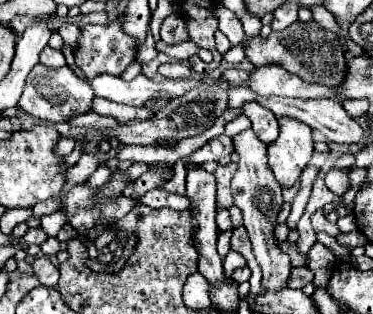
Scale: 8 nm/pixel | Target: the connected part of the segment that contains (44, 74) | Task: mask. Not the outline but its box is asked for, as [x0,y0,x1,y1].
[20,63,96,123]

